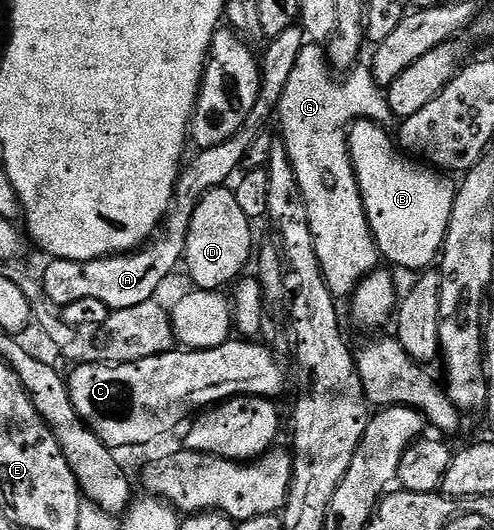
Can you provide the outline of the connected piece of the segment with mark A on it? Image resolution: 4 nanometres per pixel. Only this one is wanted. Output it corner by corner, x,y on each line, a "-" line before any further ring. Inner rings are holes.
296,25
290,27
280,37
268,42
268,49
260,60
260,82
258,99
239,130
229,141
221,145
202,148
192,160
191,158
180,170
178,183
175,186
173,201
170,202
166,217
157,234
144,246
133,252
121,255
110,255
89,262
73,262
68,259
54,259
48,262
41,282
43,292
52,304
66,309
81,300
95,299
107,306
108,310
120,311
154,300
154,295
163,281
184,260
187,247
188,229
192,215
196,211
201,197
214,188
228,184
233,173
244,164
246,154
253,141
266,132
270,119
276,116
285,91
286,82
293,73
294,62
307,41
303,28

